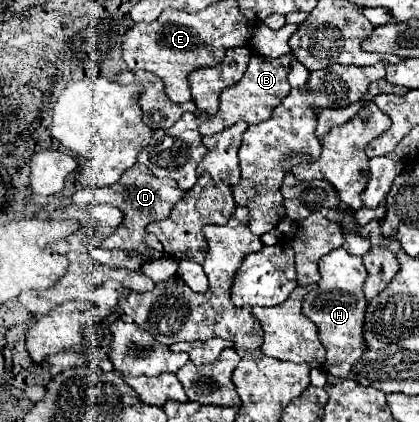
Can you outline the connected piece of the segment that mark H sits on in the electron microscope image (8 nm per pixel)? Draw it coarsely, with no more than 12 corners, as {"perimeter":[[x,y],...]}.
{"perimeter":[[337,248],[303,300],[325,370],[347,378],[365,354],[367,270]]}

